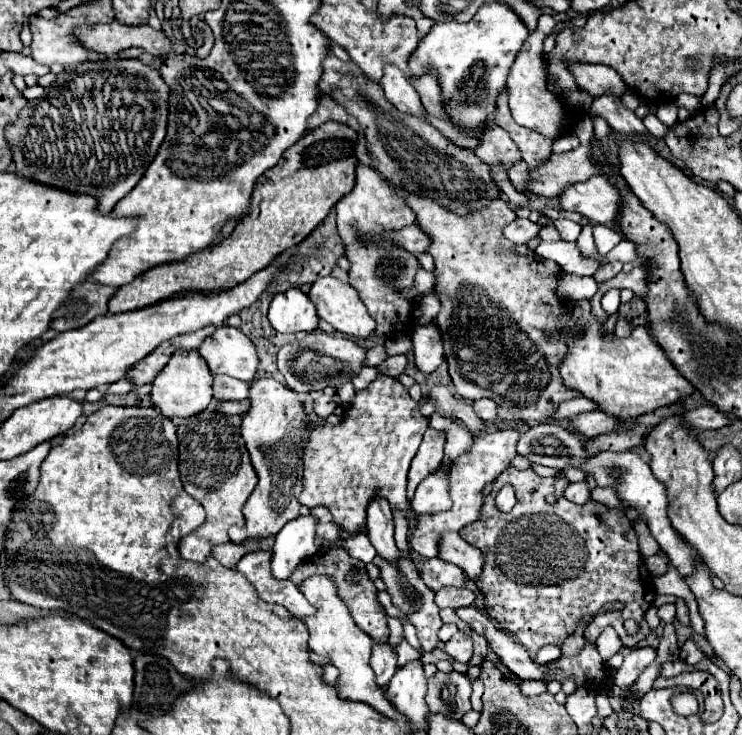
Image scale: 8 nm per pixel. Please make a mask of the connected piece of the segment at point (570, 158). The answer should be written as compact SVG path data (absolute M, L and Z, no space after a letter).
M585 114L576 124L575 134L580 140L579 148L563 152L563 154L553 154L543 166L539 166L539 170L529 170L531 178L525 184L525 190L537 196L545 196L545 198L555 198L567 184L577 184L577 182L585 182L595 174L601 174L601 170L597 166L591 164L589 160L590 139L594 137L594 128L589 114Z

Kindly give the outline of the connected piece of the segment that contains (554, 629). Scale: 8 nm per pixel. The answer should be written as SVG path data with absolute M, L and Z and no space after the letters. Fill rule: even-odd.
M507 468L503 474L499 474L493 492L485 498L483 514L479 516L479 522L473 522L471 526L465 526L463 530L459 530L459 536L465 542L471 542L471 546L477 546L483 554L483 570L481 570L481 576L475 580L475 586L479 588L485 600L483 606L489 618L497 620L501 628L513 634L517 642L523 644L529 652L537 652L547 644L561 646L565 638L577 630L577 624L585 612L597 612L595 620L583 632L587 642L595 642L603 632L603 628L611 624L619 640L623 642L623 646L633 648L651 634L651 628L645 622L645 612L655 598L653 578L643 564L643 558L637 546L637 534L631 522L625 518L625 514L617 508L607 508L599 502L577 506L565 500L563 490L567 484L569 484L567 478L555 478L555 476L543 478L543 476L537 476L533 470ZM505 484L511 484L517 496L517 504L507 514L499 512L495 506L495 496ZM547 496L555 496L557 500L553 504L547 504ZM611 600L623 600L625 610L599 614L603 604ZM627 618L633 618L641 624L641 630L637 636L629 636L625 632L623 622Z

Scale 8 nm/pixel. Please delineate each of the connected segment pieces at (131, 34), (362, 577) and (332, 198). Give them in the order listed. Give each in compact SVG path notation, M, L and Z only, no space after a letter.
M117 20L107 24L95 24L95 26L77 26L75 40L83 48L105 56L113 56L131 46L139 46L153 56L169 54L171 48L169 38L163 32L153 30L149 24L125 26Z
M309 560L309 562L303 562L303 564L299 564L299 566L295 568L291 580L293 580L295 584L301 584L305 578L309 578L309 576L313 576L313 574L327 574L327 576L337 584L339 596L341 596L343 602L349 606L349 610L353 612L353 618L355 618L357 626L359 626L363 632L367 632L375 642L385 642L385 640L389 638L387 614L385 614L381 602L377 600L377 588L375 588L375 584L369 580L365 566L355 568L355 566L351 566L349 562L345 562L345 560L341 560L341 562L335 564L335 566L319 566L315 560Z
M327 122L317 130L307 132L283 154L277 166L267 170L267 174L255 182L251 210L247 210L247 218L237 222L229 238L191 254L189 260L153 266L133 282L119 286L117 294L111 296L109 312L121 314L141 310L185 292L221 292L267 268L269 262L287 248L305 240L325 220L339 198L353 190L357 164L355 146L357 134L339 122Z

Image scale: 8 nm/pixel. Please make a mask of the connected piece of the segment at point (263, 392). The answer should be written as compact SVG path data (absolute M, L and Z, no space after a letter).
M269 376L251 382L249 400L251 408L243 416L241 434L259 482L243 506L245 526L233 526L229 530L229 538L233 544L245 544L247 540L275 536L289 520L295 520L301 510L297 498L303 490L301 456L303 438L309 436L307 414L301 402L297 400L297 394Z

